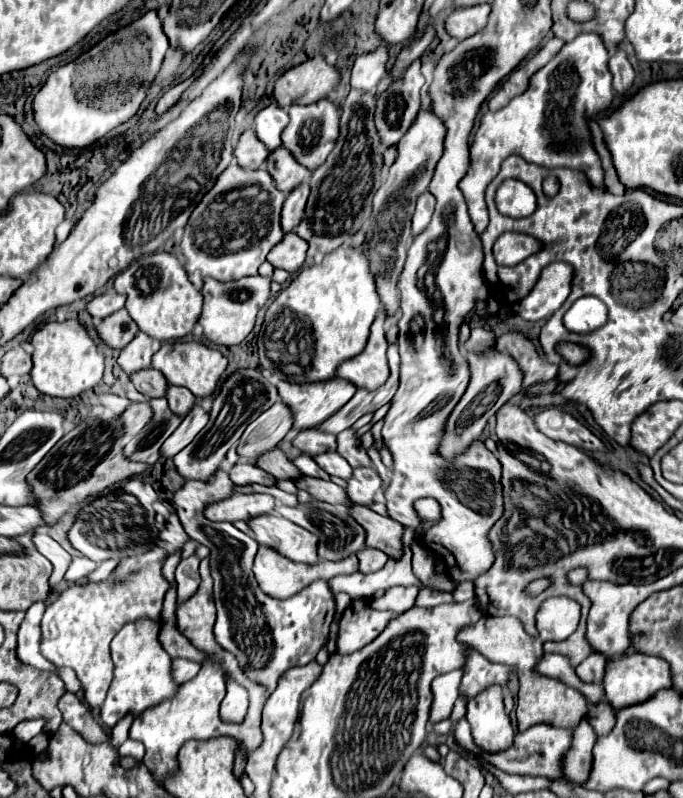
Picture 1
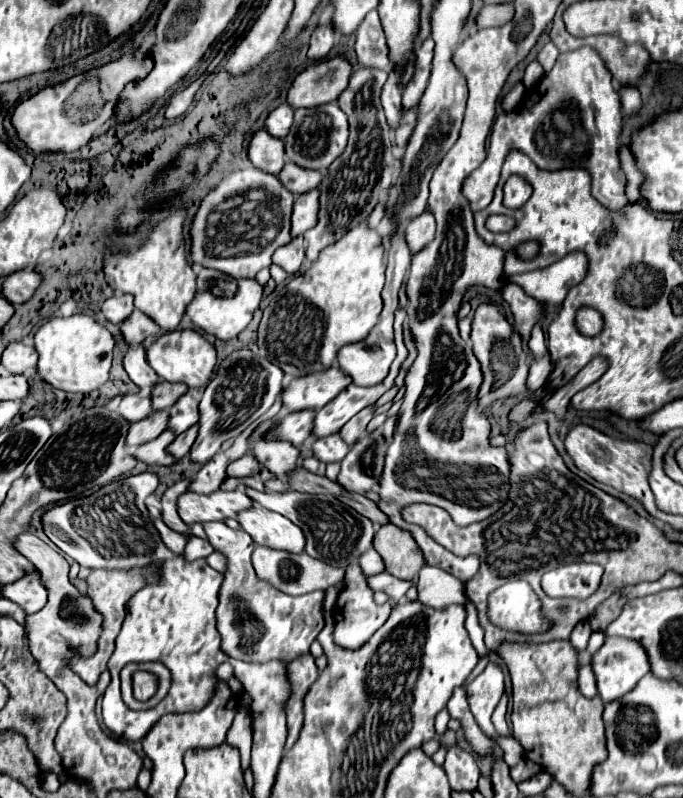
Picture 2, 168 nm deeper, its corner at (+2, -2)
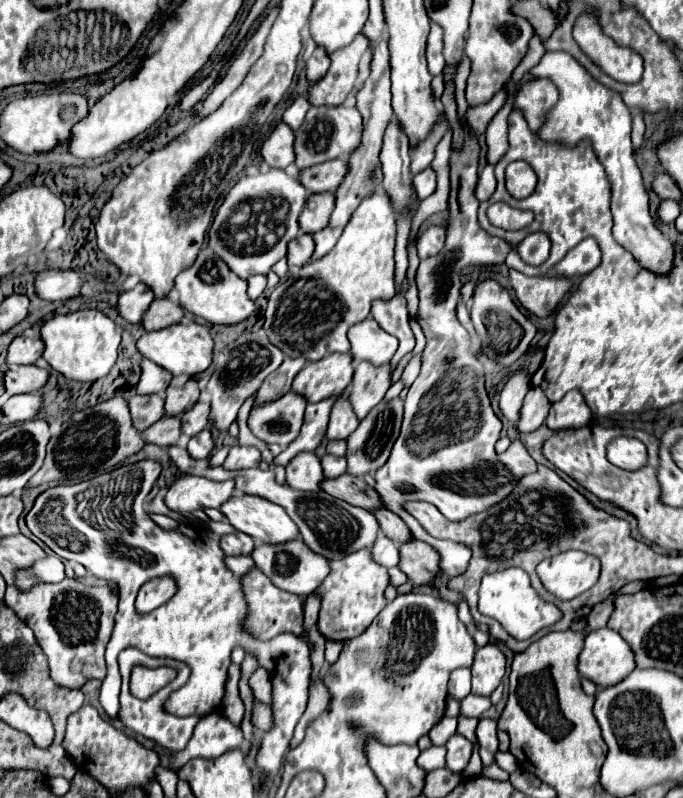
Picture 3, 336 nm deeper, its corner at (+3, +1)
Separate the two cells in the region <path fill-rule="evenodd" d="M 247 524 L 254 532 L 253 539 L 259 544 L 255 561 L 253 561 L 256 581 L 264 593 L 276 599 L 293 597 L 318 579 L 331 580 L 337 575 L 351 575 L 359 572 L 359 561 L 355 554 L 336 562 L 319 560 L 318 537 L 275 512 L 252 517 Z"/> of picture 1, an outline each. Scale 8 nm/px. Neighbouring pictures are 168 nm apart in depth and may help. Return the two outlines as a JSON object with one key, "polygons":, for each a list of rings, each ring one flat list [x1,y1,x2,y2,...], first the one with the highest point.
{"polygons":[[[275,512,252,517,247,522,259,545,275,549,291,561,313,565,319,561,318,537]],[[259,545,255,561,253,561,253,573,260,589,276,599,293,597,293,595,298,594,299,591,302,591,302,589,305,589,318,579,331,580,337,575,351,575,356,572,359,572,359,561,355,554,346,557,346,559,341,559,341,561,330,562,319,560,317,563,313,563,313,565,307,565,291,561,285,555,280,555,278,551,268,546]]]}

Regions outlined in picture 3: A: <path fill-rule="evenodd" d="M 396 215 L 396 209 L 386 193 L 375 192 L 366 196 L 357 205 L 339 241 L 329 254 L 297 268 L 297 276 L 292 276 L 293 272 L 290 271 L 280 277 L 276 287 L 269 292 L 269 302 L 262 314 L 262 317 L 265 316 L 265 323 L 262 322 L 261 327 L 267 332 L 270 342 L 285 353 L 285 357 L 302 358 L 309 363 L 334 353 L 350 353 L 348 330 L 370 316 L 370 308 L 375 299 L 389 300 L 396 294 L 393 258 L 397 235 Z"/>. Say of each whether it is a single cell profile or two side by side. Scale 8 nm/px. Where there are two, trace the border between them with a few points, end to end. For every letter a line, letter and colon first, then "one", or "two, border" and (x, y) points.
A: one

